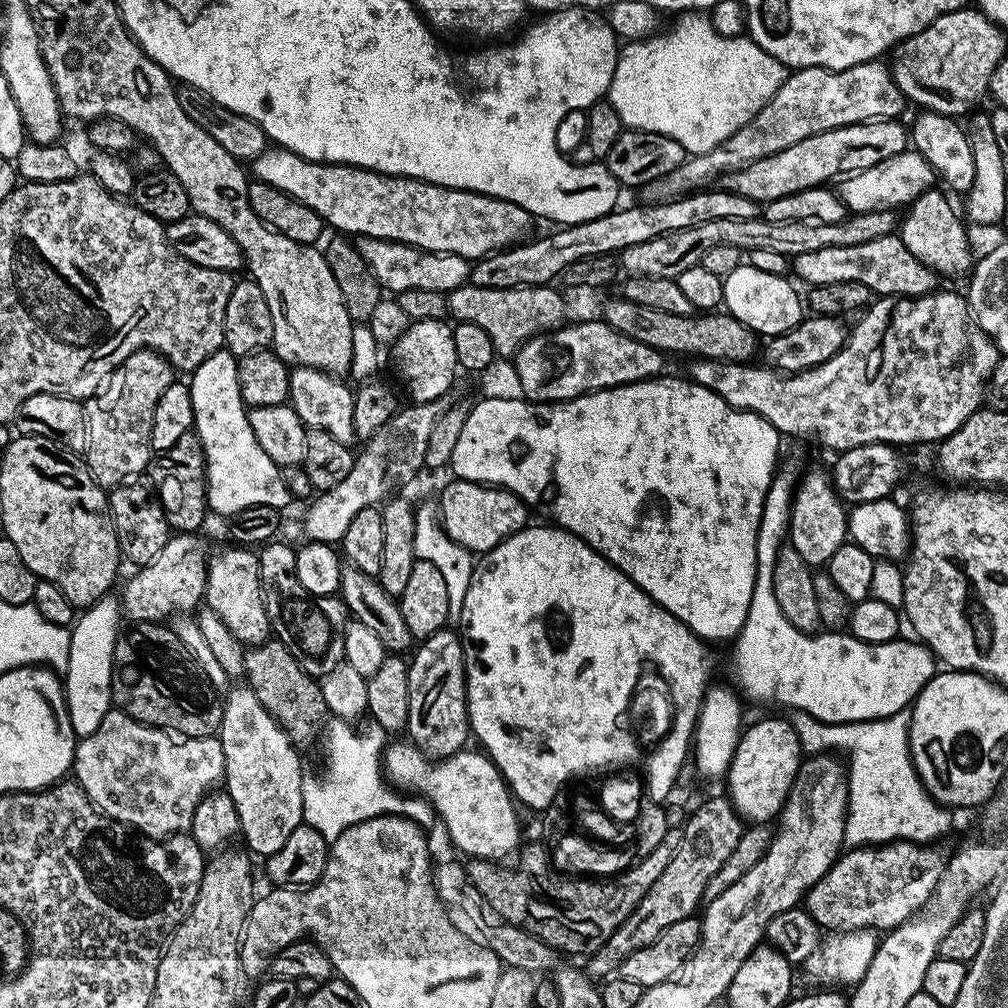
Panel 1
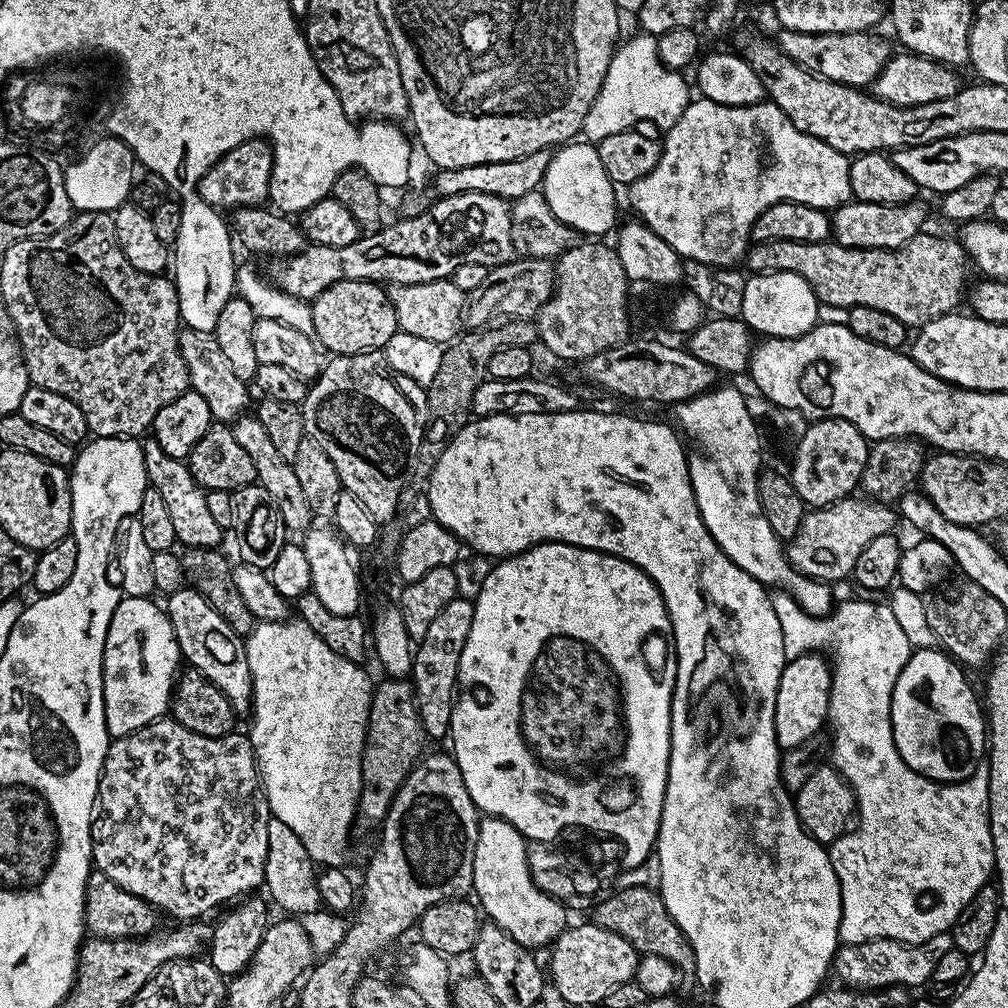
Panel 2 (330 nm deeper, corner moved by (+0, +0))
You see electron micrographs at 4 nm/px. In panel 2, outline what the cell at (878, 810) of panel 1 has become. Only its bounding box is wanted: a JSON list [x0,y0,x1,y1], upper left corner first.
[772,594,996,944]

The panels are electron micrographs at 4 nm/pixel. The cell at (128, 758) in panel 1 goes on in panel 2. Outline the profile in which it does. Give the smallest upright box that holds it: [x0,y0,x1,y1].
[92,718,270,920]

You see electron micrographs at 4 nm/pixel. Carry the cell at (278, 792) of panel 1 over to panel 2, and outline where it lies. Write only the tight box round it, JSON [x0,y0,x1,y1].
[166,586,252,713]

